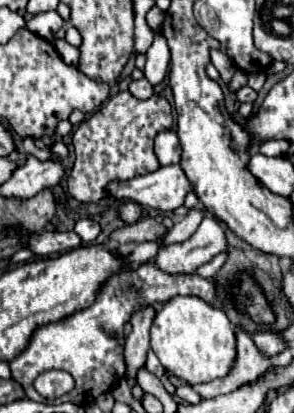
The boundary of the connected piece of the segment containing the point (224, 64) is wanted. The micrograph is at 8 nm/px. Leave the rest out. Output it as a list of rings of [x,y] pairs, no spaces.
[[[209,50],[209,54],[211,54],[211,64],[219,70],[219,74],[221,74],[223,82],[227,84],[227,82],[231,80],[233,72],[237,70],[237,68],[235,68],[235,64],[233,64],[233,60],[229,60],[229,56],[225,56],[225,54],[223,54],[223,52],[219,52],[219,50]]]

